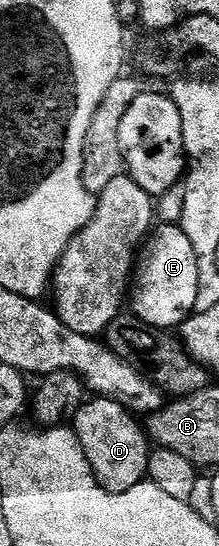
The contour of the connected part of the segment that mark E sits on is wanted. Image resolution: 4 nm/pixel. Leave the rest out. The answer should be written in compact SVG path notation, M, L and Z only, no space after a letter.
M181 224L160 225L147 236L137 254L128 305L134 308L133 316L150 328L174 331L196 310L200 271L192 239L184 235Z

